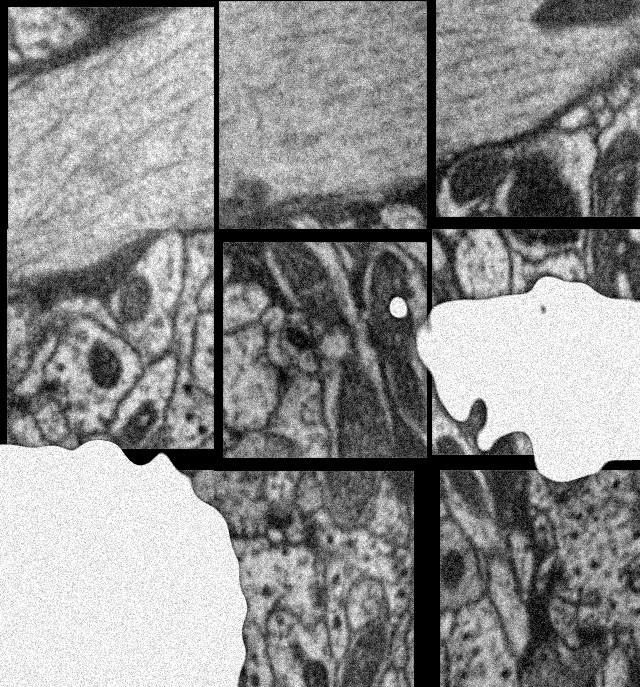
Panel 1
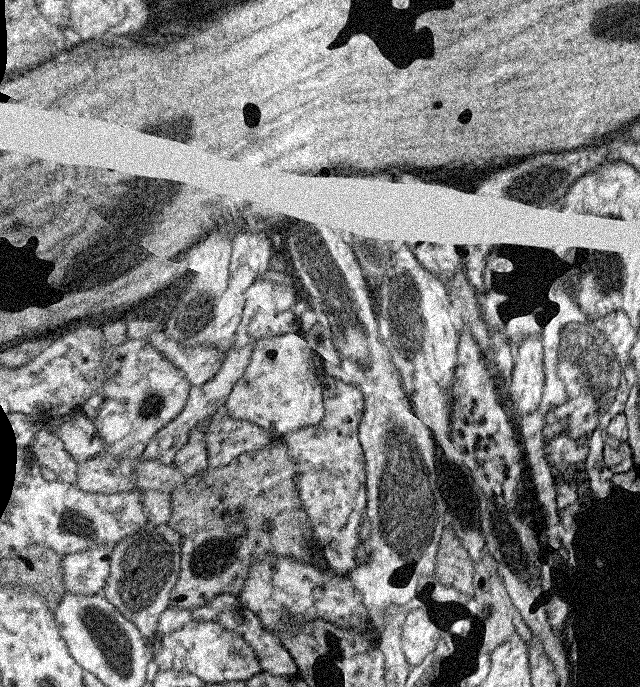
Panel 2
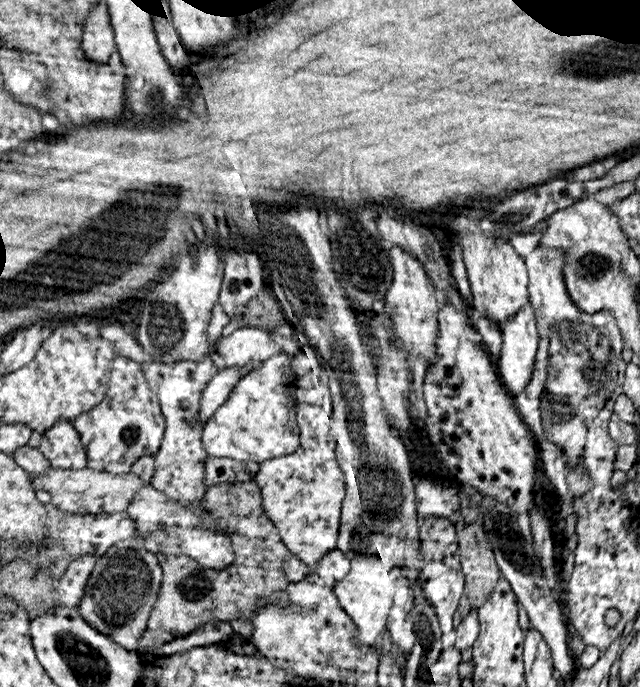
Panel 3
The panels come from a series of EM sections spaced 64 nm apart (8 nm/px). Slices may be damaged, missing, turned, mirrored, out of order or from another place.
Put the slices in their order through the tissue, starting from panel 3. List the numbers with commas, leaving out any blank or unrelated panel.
3, 2, 1

